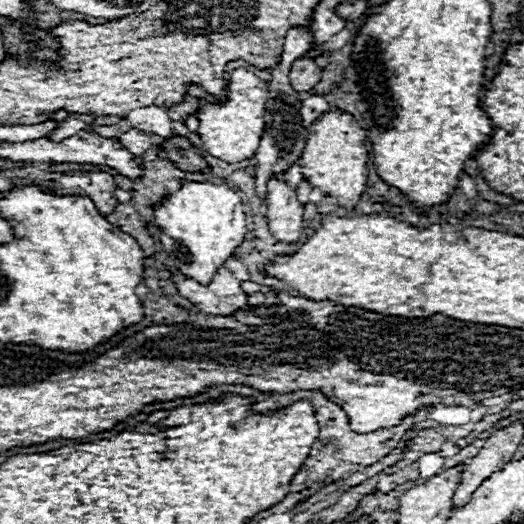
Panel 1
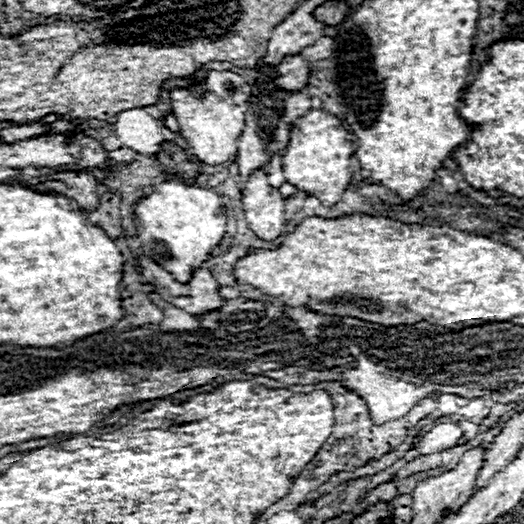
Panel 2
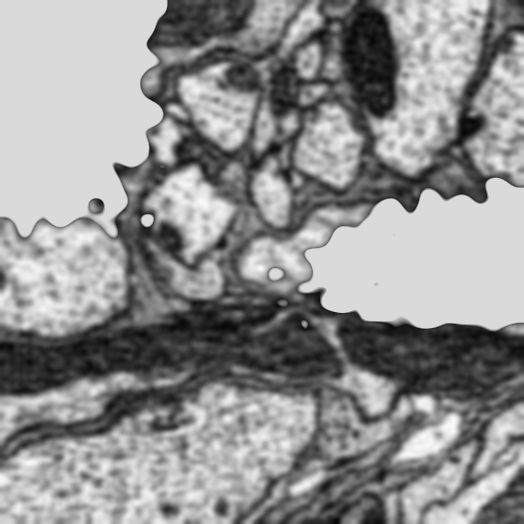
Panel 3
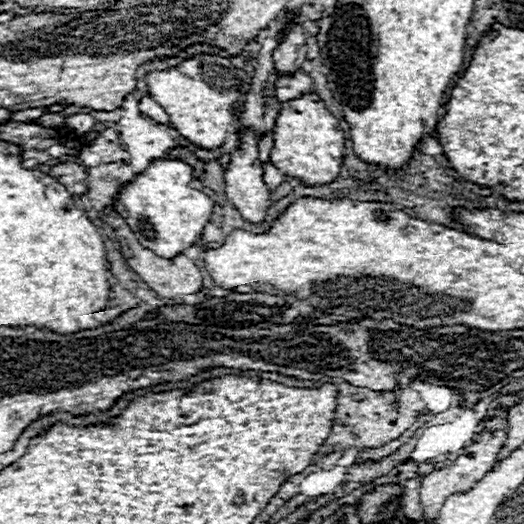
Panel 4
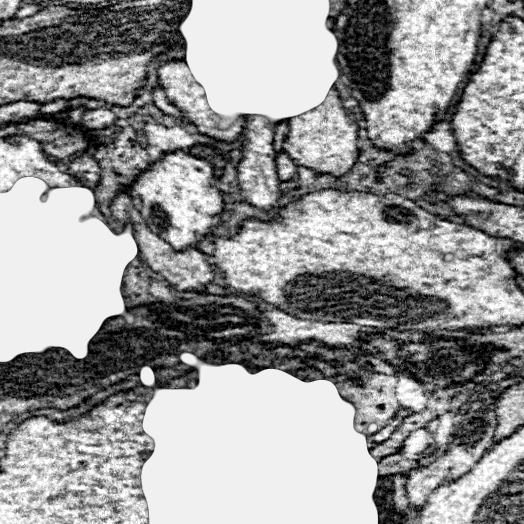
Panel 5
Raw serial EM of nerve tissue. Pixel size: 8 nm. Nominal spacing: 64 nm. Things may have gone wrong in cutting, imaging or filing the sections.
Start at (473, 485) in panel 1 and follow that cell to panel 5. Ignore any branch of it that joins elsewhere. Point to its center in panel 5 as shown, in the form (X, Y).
(521, 404)

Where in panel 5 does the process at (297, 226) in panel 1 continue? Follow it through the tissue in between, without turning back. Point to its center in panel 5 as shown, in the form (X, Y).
(257, 173)

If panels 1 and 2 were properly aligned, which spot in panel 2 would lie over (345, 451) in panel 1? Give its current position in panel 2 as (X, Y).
(360, 446)

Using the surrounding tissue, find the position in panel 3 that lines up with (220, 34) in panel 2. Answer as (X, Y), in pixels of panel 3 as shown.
(235, 29)

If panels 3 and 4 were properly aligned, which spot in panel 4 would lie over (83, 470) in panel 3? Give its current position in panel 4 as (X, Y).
(101, 467)

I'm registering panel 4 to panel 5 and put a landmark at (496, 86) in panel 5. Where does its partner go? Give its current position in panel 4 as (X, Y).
(478, 89)

